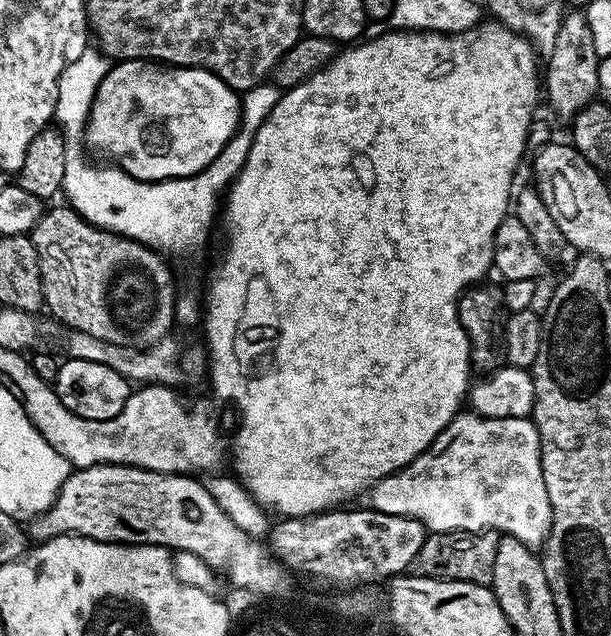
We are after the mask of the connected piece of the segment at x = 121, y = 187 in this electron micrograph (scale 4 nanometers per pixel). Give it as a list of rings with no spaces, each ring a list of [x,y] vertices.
[[[89,47],[82,51],[82,55],[78,55],[78,59],[69,61],[58,79],[54,121],[66,141],[63,196],[68,196],[67,204],[85,221],[97,225],[99,229],[119,233],[120,236],[129,237],[132,241],[141,241],[164,255],[173,253],[176,257],[184,257],[188,251],[196,253],[203,247],[212,220],[215,217],[217,220],[222,198],[228,186],[240,174],[240,169],[250,155],[250,143],[254,143],[258,127],[262,127],[262,123],[278,103],[281,90],[271,83],[261,83],[243,94],[240,123],[236,134],[202,172],[192,177],[179,177],[173,181],[139,181],[111,164],[91,165],[84,158],[86,149],[81,142],[84,141],[84,129],[88,125],[90,107],[109,68],[109,58],[105,57],[99,48]]]

